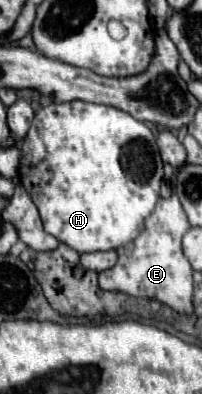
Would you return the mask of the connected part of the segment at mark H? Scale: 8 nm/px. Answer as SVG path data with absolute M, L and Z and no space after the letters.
M70 101L48 103L36 113L28 135L22 139L18 177L38 207L46 233L78 253L94 253L118 249L138 237L144 229L144 219L160 199L164 171L156 139L146 123L110 105Z

